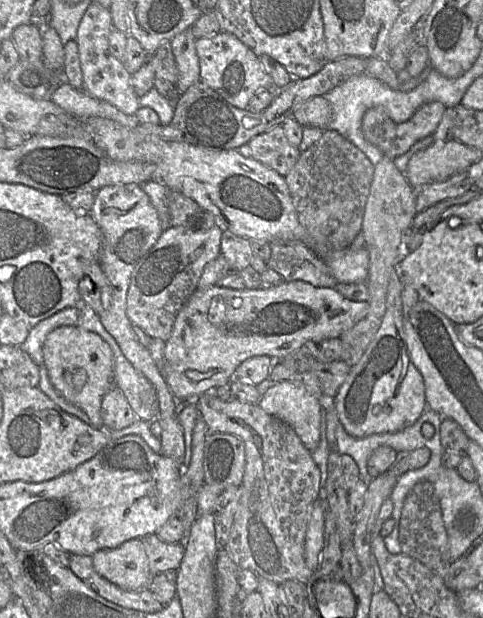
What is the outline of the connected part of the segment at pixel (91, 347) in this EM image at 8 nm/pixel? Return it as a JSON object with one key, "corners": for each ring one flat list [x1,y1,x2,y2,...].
{"corners":[[77,325,61,326,46,337,43,345,43,360,54,388,67,401,87,414,92,427,103,428,102,400,114,385,114,361,109,344,97,333]]}

